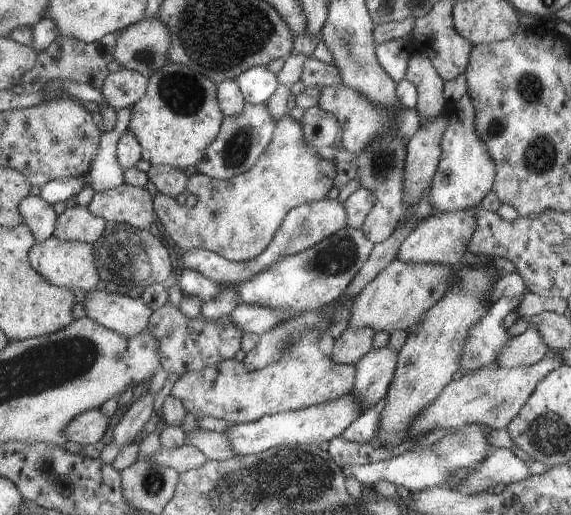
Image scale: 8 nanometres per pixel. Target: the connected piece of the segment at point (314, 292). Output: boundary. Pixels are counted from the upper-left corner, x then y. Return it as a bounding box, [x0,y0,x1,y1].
[233,227,376,312]

